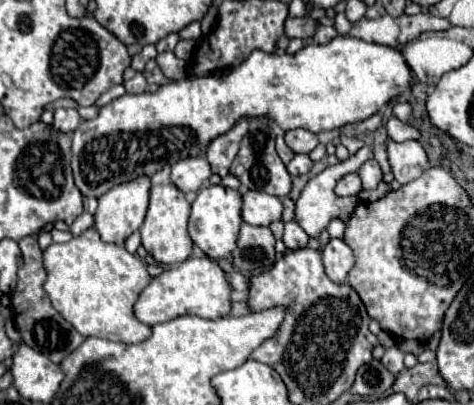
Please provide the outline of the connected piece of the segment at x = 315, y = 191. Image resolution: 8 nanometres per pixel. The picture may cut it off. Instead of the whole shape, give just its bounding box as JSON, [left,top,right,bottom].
[295,145,373,237]

